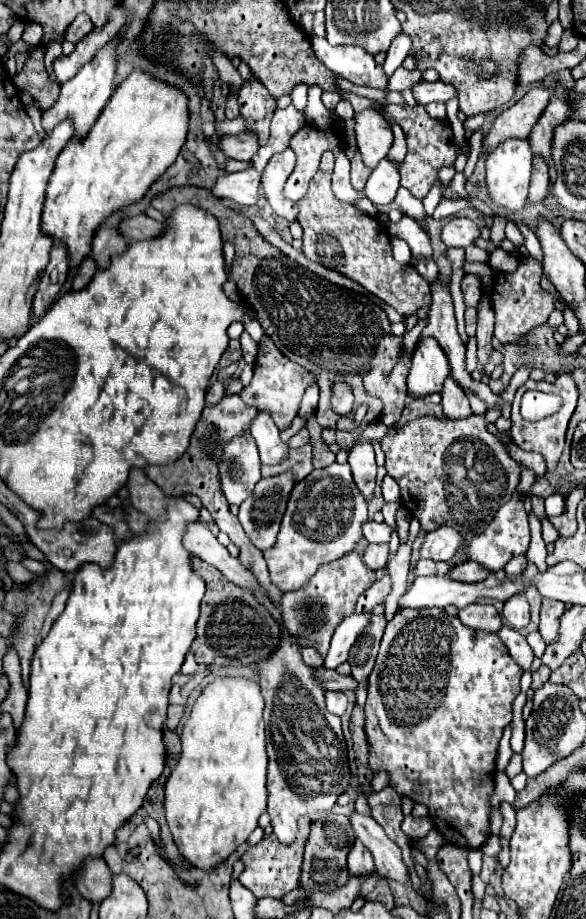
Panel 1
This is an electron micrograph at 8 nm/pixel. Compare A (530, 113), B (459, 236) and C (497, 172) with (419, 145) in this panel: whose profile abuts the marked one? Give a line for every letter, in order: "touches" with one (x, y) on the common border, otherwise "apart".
A: apart
B: apart
C: apart

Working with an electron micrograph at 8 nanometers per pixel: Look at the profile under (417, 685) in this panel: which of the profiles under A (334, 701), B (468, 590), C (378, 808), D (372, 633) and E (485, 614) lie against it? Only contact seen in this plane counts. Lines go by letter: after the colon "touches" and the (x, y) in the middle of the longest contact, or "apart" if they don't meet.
A: apart
B: touches (422, 607)
C: touches (395, 790)
D: touches (377, 651)
E: touches (472, 627)

